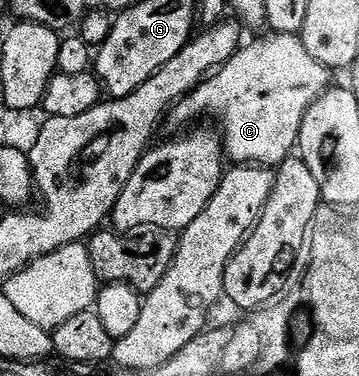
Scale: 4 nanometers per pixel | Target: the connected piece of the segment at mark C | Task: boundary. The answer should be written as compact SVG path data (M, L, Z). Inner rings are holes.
M273 32L268 35L257 38L262 40L254 44L246 43L238 48L237 53L218 68L214 75L202 80L194 92L177 101L167 113L167 124L173 128L181 128L189 123L192 125L192 120L204 112L214 112L221 116L219 131L223 137L224 155L228 159L230 156L238 165L250 163L280 166L294 155L301 139L301 127L307 110L331 87L331 69L323 66L323 62L319 62L313 55L307 54L307 46L303 46L300 35L291 32Z

